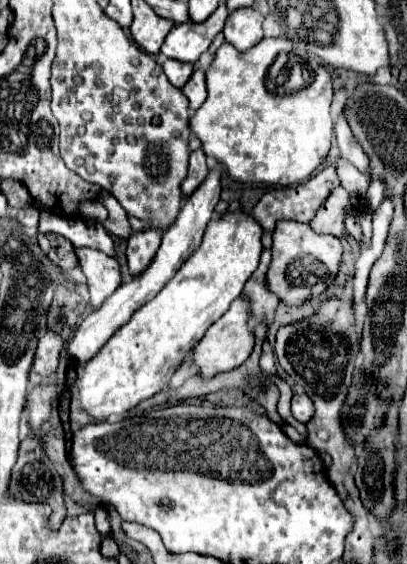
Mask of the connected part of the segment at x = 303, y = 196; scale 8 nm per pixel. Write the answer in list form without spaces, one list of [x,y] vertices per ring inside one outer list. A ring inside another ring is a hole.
[[[336,165],[324,167],[318,175],[314,175],[310,181],[296,185],[296,187],[286,187],[286,189],[272,189],[262,195],[258,205],[252,209],[252,219],[256,219],[264,231],[274,229],[274,221],[278,219],[294,219],[300,223],[310,223],[316,215],[316,211],[324,205],[324,201],[330,197],[330,193],[340,187],[340,179],[336,177]]]

